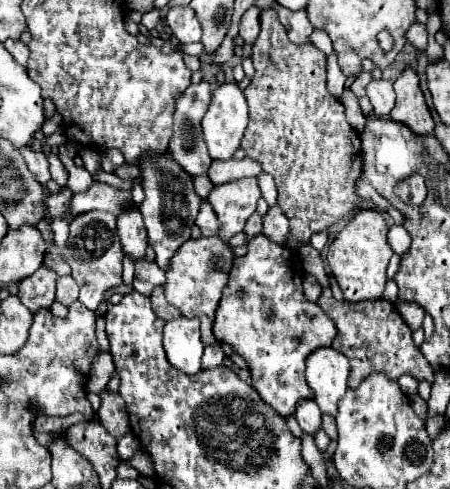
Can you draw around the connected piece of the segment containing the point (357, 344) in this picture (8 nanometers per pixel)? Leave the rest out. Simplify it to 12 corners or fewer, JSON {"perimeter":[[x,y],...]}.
{"perimeter":[[302,245],[318,305],[338,327],[350,389],[372,373],[434,383],[390,301],[336,301],[320,251]]}

